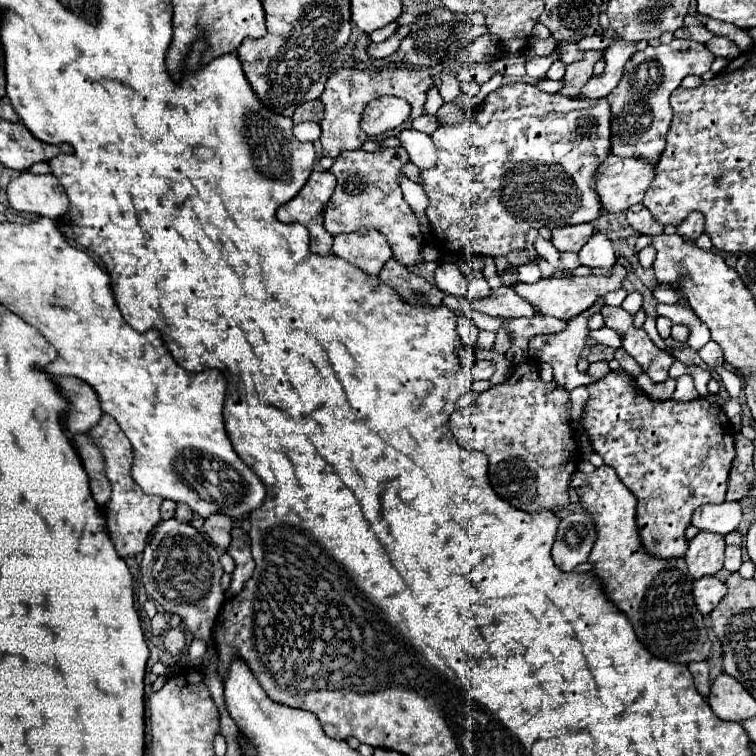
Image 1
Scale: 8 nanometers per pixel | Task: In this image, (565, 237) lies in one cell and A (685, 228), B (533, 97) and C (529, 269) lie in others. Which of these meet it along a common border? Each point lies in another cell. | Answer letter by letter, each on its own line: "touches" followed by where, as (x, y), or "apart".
A: apart
B: touches (571, 224)
C: apart

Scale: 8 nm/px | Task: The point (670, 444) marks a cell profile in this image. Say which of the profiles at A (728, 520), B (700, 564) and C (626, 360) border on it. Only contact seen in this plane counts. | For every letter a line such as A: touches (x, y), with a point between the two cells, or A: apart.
A: touches (702, 505)
B: touches (686, 549)
C: touches (627, 372)

